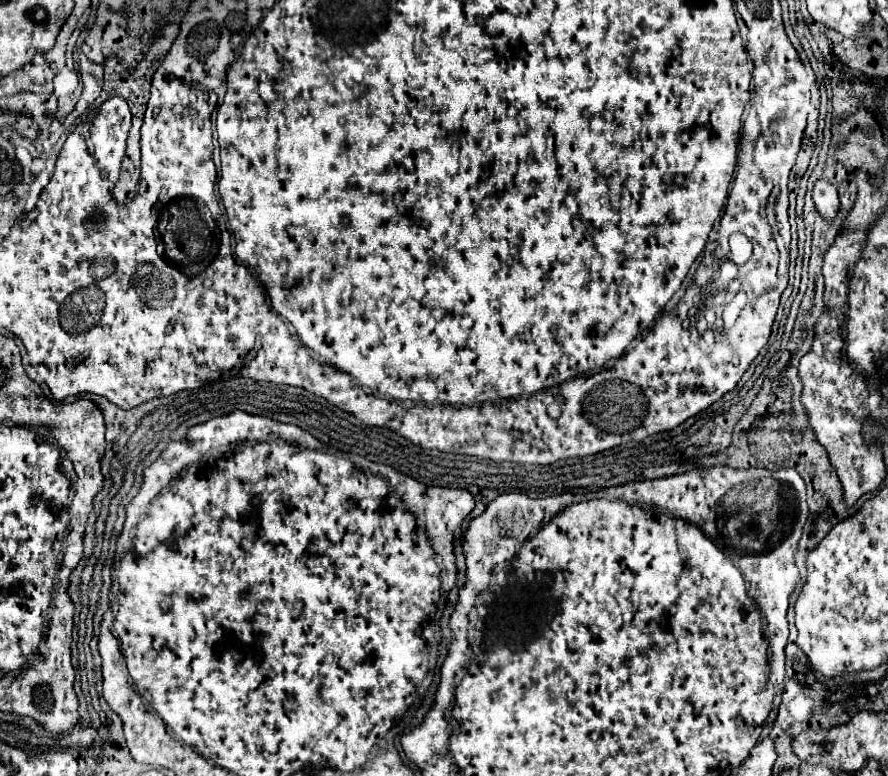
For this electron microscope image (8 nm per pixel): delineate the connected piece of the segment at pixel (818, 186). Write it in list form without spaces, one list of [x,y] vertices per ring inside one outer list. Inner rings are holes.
[[[817,181],[815,183],[815,189],[813,189],[813,201],[815,201],[815,207],[817,211],[821,213],[821,217],[825,221],[833,221],[837,217],[837,211],[839,211],[839,195],[837,195],[837,189],[827,183],[827,181]]]

